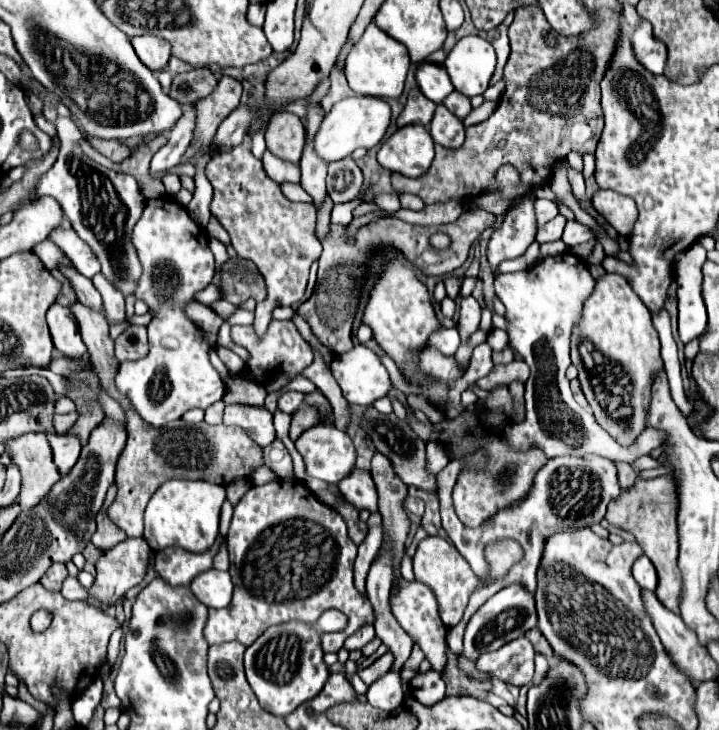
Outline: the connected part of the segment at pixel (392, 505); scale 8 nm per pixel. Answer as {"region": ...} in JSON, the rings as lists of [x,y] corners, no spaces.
{"region":[[[377,452],[371,462],[371,474],[379,494],[379,512],[383,516],[385,538],[391,538],[395,544],[395,580],[397,580],[399,562],[403,556],[403,542],[409,532],[409,518],[401,506],[401,500],[407,496],[407,484],[399,482],[399,476],[395,474],[395,470],[391,470],[391,460]]]}

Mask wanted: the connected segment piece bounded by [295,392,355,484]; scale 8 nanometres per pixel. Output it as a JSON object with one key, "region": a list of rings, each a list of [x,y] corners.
{"region":[[[319,392],[305,394],[305,404],[311,406],[311,408],[317,408],[319,414],[321,414],[319,424],[315,424],[309,430],[305,430],[297,438],[297,442],[295,442],[299,454],[305,460],[305,470],[307,470],[309,476],[325,480],[327,484],[339,484],[353,470],[353,466],[355,466],[355,448],[353,448],[353,442],[351,442],[351,438],[345,432],[335,428],[335,424],[331,420],[329,402],[327,402],[327,398],[323,394],[319,394]]]}

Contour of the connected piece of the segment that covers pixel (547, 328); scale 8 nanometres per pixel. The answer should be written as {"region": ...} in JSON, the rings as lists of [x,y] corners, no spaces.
{"region":[[[567,254],[567,256],[555,256],[555,258],[543,258],[537,266],[521,272],[511,272],[511,274],[499,274],[495,276],[495,292],[499,300],[507,308],[507,322],[509,322],[509,344],[523,356],[523,360],[531,368],[531,376],[525,382],[525,422],[519,426],[513,426],[513,430],[505,430],[505,440],[511,450],[531,450],[531,448],[541,448],[547,458],[555,456],[585,456],[585,454],[599,454],[603,458],[609,458],[607,454],[611,448],[617,448],[619,444],[595,422],[593,414],[585,412],[573,398],[569,380],[565,378],[565,370],[569,368],[569,336],[573,324],[579,320],[581,306],[585,298],[593,292],[595,280],[587,272],[585,262],[581,262],[577,256]]]}

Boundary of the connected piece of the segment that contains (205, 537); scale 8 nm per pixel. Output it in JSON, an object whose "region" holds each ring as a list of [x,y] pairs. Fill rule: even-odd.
{"region":[[[181,478],[163,482],[151,496],[145,510],[143,536],[147,544],[151,546],[153,552],[159,552],[167,546],[179,546],[193,554],[207,552],[219,534],[223,500],[225,500],[225,486],[221,484],[211,484],[203,480],[181,480]]]}

